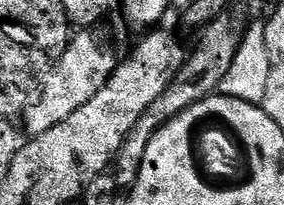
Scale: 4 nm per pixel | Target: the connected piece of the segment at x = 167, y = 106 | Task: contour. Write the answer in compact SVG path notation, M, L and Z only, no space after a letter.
M226 16L217 18L211 26L207 26L205 30L201 31L200 38L202 40L199 42L198 48L189 53L180 72L176 72L172 84L168 84L166 91L160 96L156 96L156 100L152 100L148 112L144 112L144 116L140 116L140 120L136 120L132 132L128 132L124 144L118 150L118 157L112 163L113 176L118 181L119 187L134 187L140 176L144 152L148 148L152 136L156 136L156 132L161 126L168 124L168 120L180 116L180 112L192 108L192 104L209 98L221 87L225 73L232 68L232 62L236 58L236 52L239 50L244 33L240 26L239 28L233 26L228 19L229 17Z

